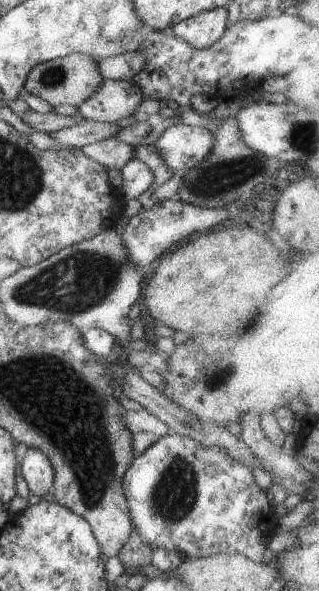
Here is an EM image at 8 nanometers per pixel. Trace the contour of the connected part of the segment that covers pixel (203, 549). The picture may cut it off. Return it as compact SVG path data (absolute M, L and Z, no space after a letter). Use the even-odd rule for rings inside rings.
M168 434L165 437L157 438L155 443L150 446L141 456L133 458L131 466L127 468L127 472L123 476L123 494L127 498L127 508L133 527L145 542L151 544L153 550L158 548L166 550L166 552L176 552L183 561L186 559L196 559L199 557L207 557L213 554L243 554L255 563L263 562L265 550L268 547L268 539L263 532L263 528L271 528L271 508L269 498L267 498L266 490L260 488L253 472L246 468L241 462L236 462L235 458L231 458L225 450L216 448L215 446L203 446L198 441L182 435Z

